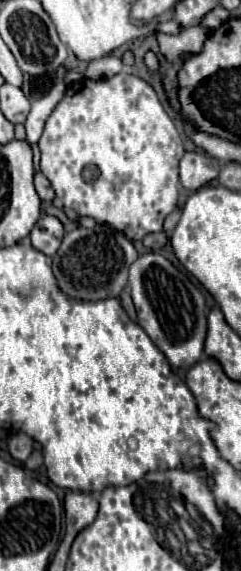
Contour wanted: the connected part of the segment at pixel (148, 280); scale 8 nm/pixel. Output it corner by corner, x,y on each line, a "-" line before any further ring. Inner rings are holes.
147,252
131,264
129,286
139,324
149,334
153,344
167,356
173,368
191,368
203,354
207,334
205,298
201,290
165,256
155,252

